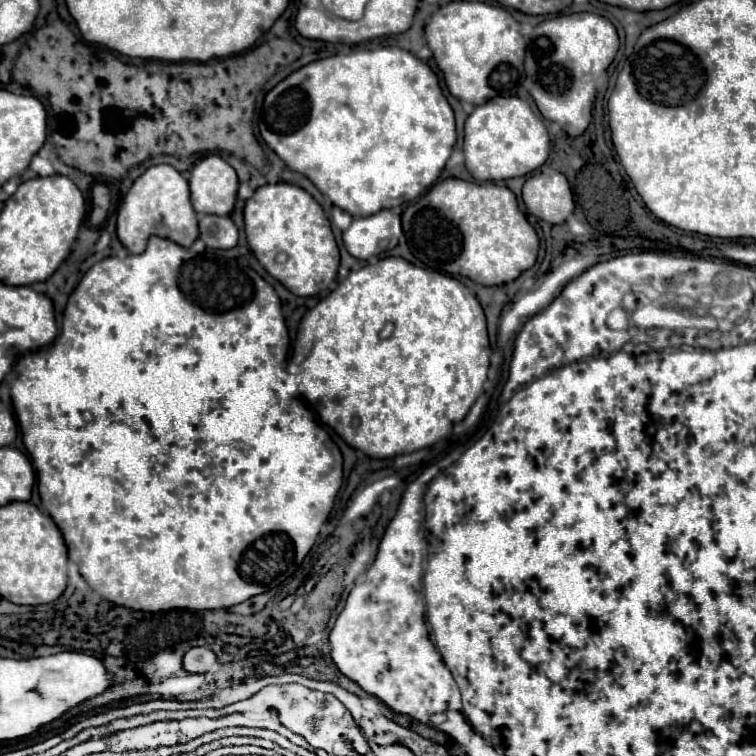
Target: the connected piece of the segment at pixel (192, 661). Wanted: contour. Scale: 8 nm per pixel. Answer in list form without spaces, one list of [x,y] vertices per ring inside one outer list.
[[[196,646],[184,654],[184,670],[194,674],[206,674],[216,666],[216,654],[208,648]]]

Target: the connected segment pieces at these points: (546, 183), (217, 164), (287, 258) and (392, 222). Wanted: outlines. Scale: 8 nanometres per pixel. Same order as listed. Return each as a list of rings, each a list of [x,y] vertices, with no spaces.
[[[534,174],[522,188],[522,200],[530,214],[548,224],[564,224],[574,212],[574,196],[564,174]]]
[[[218,154],[202,157],[190,172],[192,206],[200,214],[228,216],[238,192],[236,170]]]
[[[278,182],[260,186],[244,208],[248,246],[266,268],[296,296],[318,296],[336,280],[338,246],[322,206],[302,188]]]
[[[383,209],[378,214],[356,218],[348,230],[344,230],[346,250],[360,260],[380,256],[395,248],[403,235],[400,213]]]

